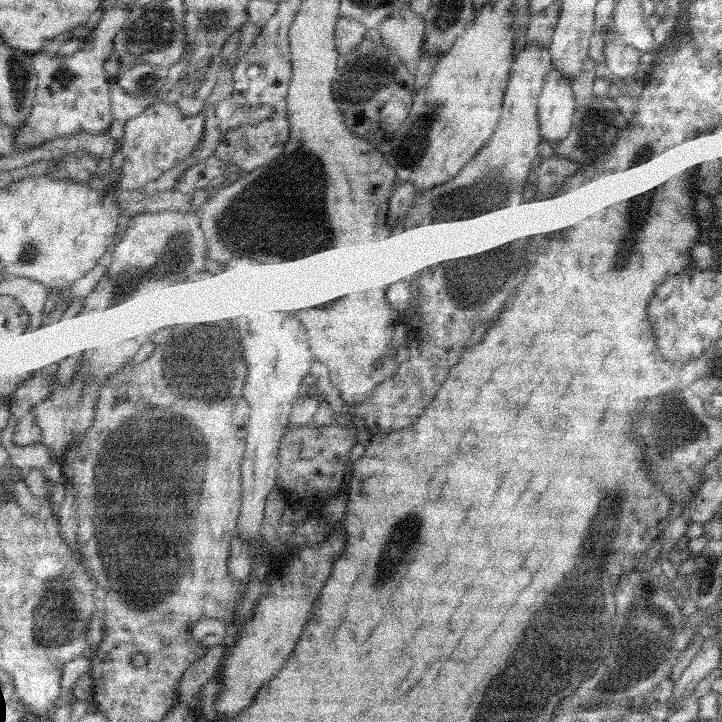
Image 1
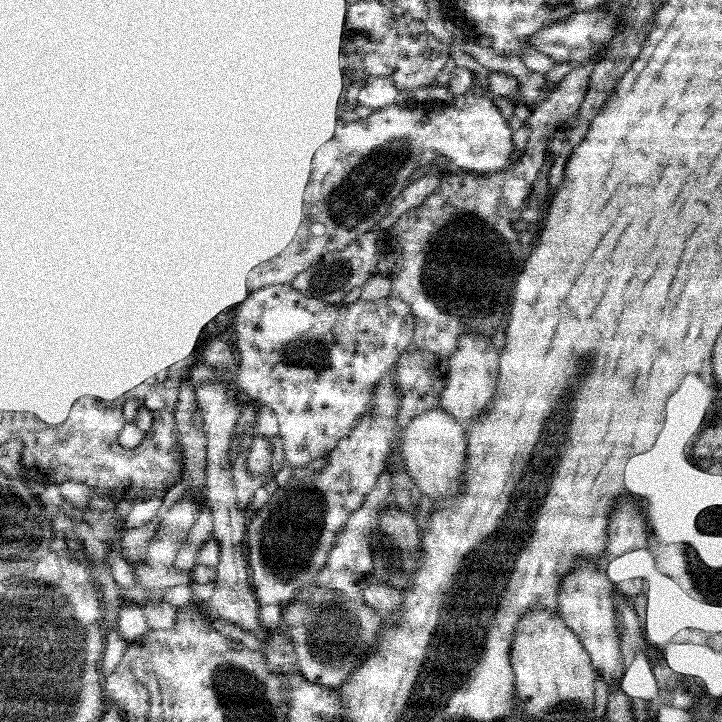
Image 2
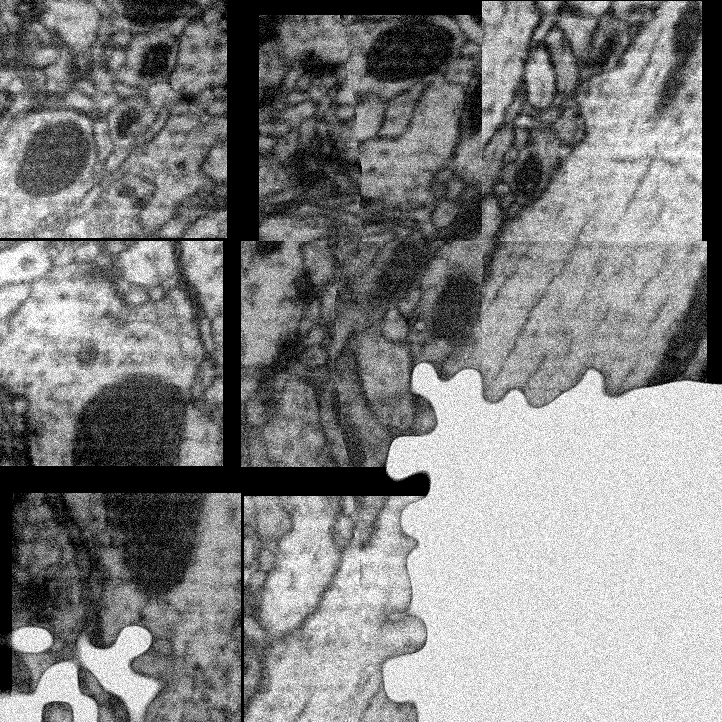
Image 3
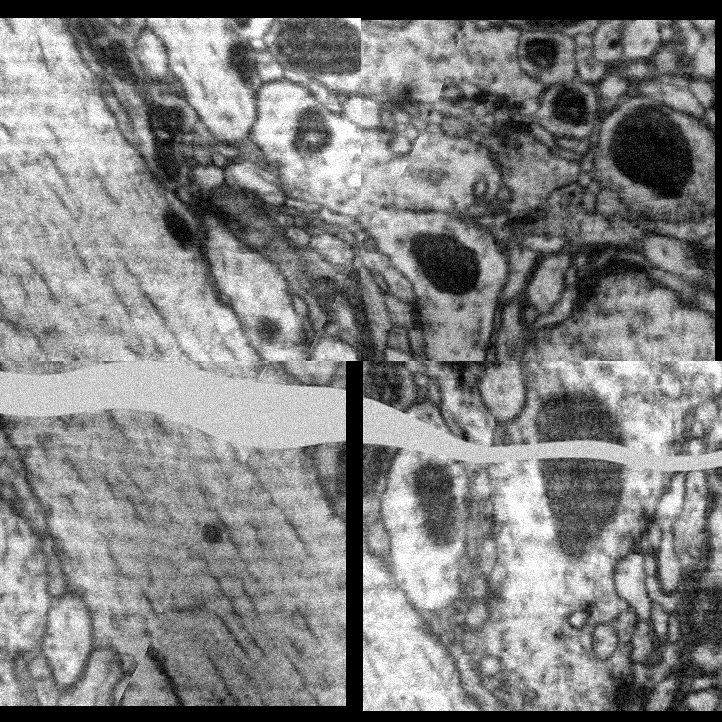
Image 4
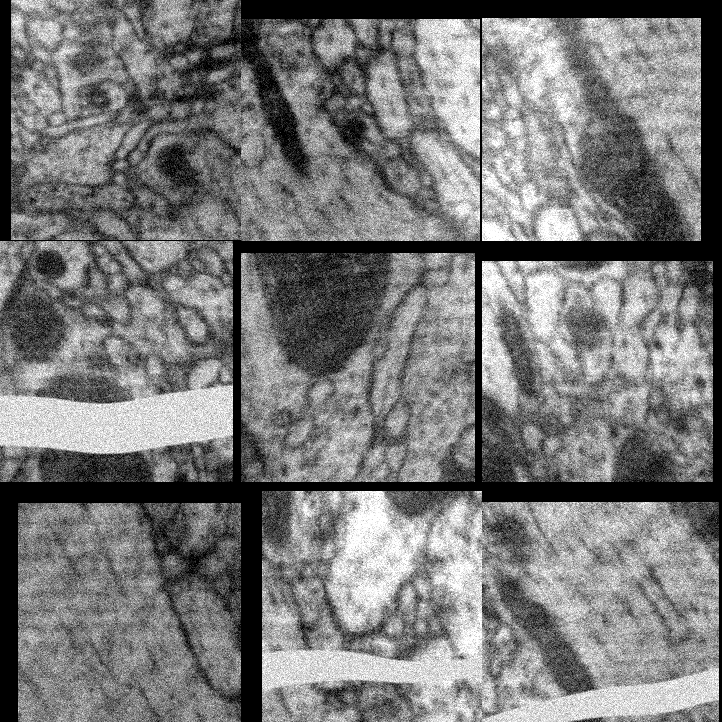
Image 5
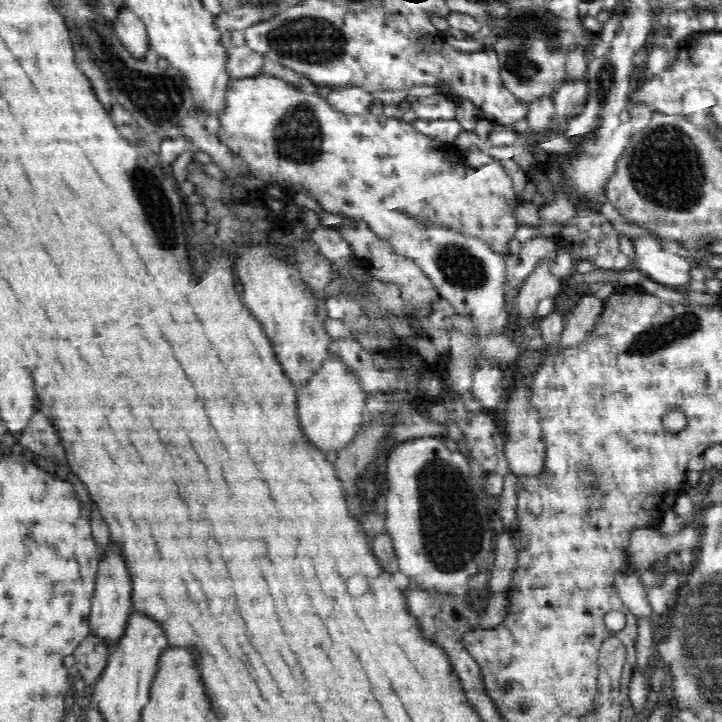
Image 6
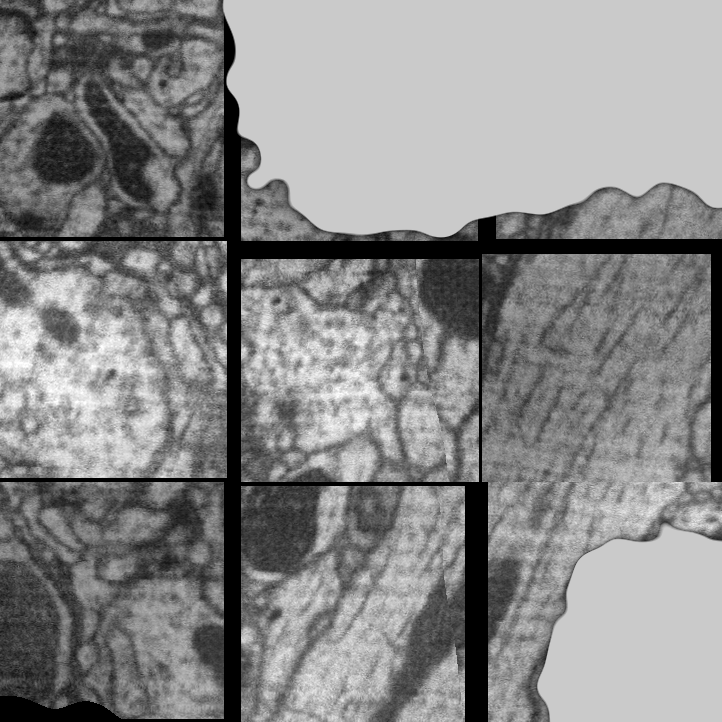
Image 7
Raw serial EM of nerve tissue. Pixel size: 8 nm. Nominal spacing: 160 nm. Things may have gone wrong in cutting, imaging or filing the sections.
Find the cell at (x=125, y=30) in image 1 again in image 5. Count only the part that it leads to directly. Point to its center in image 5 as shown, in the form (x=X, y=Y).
(x=79, y=65)

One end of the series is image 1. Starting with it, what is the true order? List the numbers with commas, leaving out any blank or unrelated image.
1, 5, 3, 4, 6, 7, 2

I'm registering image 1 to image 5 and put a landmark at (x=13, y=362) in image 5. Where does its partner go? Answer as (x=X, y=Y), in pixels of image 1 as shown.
(x=227, y=402)

